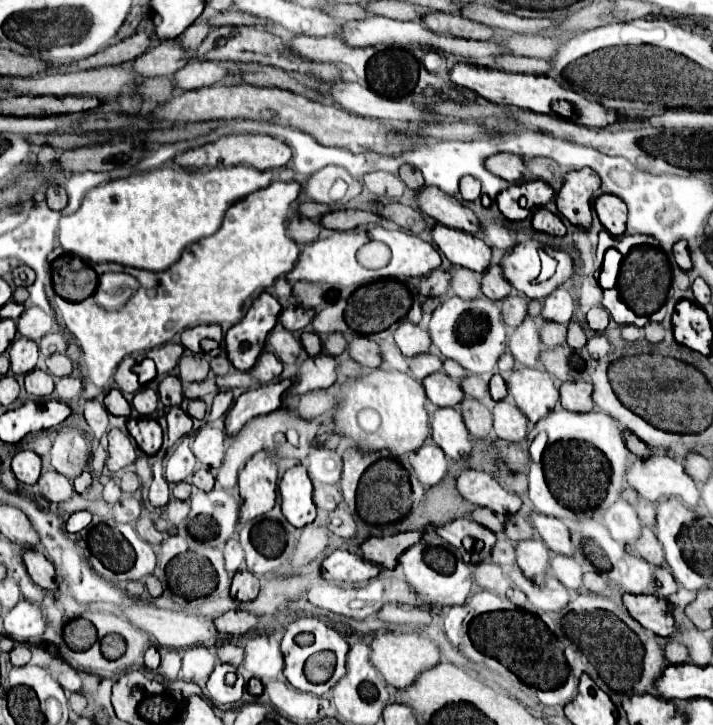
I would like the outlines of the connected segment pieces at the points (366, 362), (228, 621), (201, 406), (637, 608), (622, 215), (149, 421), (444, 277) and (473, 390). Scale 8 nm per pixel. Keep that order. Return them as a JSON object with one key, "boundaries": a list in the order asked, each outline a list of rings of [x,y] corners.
{"boundaries":[[[[355,336],[355,338],[351,338],[351,342],[347,344],[347,352],[361,366],[367,366],[367,368],[381,366],[379,348],[377,348],[375,342],[369,342],[367,336]]],[[[227,612],[219,618],[213,620],[217,632],[221,634],[231,634],[231,636],[239,636],[245,634],[247,630],[251,630],[257,624],[257,618],[249,612]]],[[[200,399],[191,400],[189,402],[187,413],[190,417],[195,419],[203,419],[207,412],[207,405]]],[[[623,594],[623,606],[643,628],[659,636],[669,636],[673,632],[673,618],[667,614],[665,600],[653,594]]],[[[601,194],[595,198],[595,212],[605,226],[605,230],[613,236],[619,236],[625,232],[625,220],[627,220],[627,206],[621,198],[613,194]]],[[[129,418],[127,430],[145,454],[157,454],[157,450],[161,448],[163,434],[161,434],[161,426],[157,420],[153,420],[153,418]]],[[[441,270],[429,272],[429,276],[423,278],[419,284],[419,292],[423,296],[441,296],[447,290],[449,290],[449,274]]],[[[471,374],[471,376],[467,376],[467,378],[461,380],[461,386],[463,386],[465,394],[481,400],[483,404],[487,404],[487,400],[489,400],[489,406],[493,404],[491,396],[489,396],[489,390],[487,390],[487,376],[475,376],[475,374]]]]}

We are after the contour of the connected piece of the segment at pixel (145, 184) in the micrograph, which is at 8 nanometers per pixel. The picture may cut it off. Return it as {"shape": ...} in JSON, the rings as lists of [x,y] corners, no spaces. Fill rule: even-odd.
{"shape":[[[161,166],[109,180],[89,190],[75,214],[61,218],[59,244],[65,252],[89,262],[117,262],[143,270],[165,270],[179,260],[187,244],[215,234],[231,204],[271,182],[271,170],[261,172],[251,166],[191,170]]]}

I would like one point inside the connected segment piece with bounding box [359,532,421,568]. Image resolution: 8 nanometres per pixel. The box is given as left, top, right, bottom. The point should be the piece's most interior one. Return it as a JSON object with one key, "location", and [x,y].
{"location":[384,550]}

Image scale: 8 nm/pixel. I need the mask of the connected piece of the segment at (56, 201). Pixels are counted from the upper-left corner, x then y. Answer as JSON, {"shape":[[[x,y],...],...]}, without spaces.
{"shape":[[[49,184],[49,188],[47,188],[47,204],[53,210],[61,210],[67,204],[67,192],[59,184]]]}

